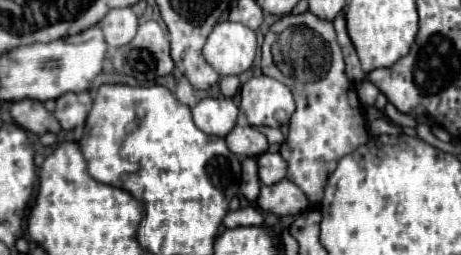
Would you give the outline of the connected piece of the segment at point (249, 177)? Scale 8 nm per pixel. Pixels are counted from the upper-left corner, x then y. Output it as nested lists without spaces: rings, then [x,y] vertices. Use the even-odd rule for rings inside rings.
[[[244,158],[242,160],[242,184],[240,184],[240,192],[250,202],[254,202],[258,198],[260,178],[258,178],[258,166],[256,166],[256,162],[252,158]]]

